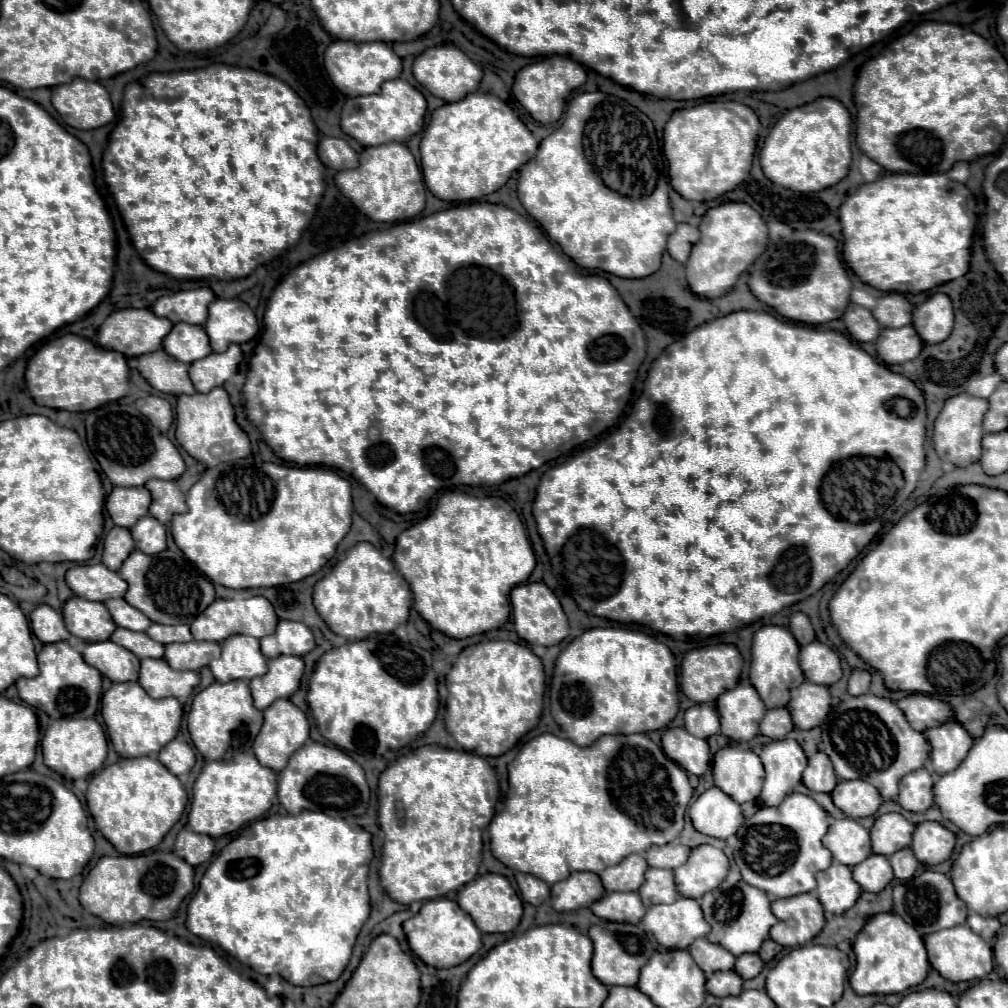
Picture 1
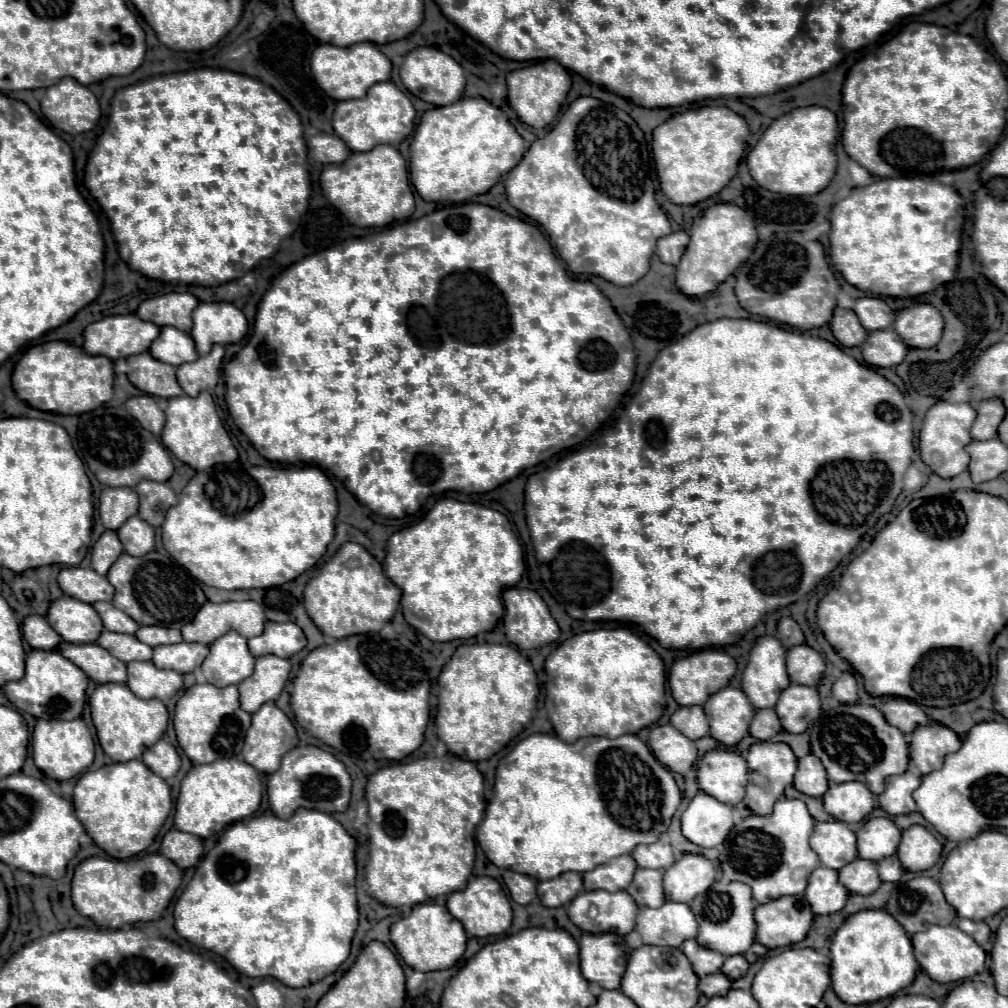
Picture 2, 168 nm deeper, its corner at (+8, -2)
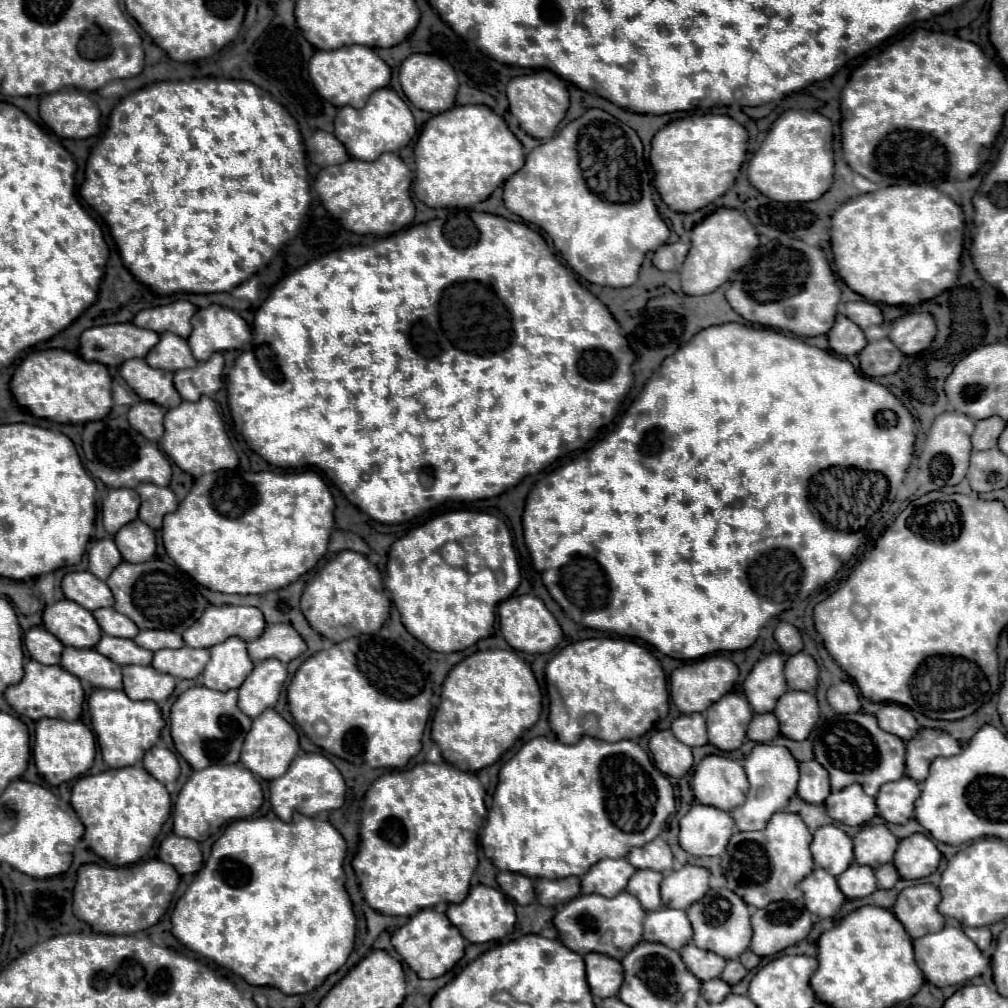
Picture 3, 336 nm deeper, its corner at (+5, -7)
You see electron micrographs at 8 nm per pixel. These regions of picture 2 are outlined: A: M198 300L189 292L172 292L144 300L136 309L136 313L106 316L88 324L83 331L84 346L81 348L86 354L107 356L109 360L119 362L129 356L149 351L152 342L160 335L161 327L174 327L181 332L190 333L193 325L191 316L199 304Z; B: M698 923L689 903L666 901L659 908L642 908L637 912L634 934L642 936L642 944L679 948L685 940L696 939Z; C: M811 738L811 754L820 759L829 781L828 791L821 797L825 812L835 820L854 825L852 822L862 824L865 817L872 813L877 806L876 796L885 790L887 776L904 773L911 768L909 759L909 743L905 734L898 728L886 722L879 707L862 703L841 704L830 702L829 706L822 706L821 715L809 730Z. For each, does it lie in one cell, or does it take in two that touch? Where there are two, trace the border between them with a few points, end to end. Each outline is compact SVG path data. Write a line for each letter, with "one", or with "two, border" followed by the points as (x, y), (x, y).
A: two, border (135, 315), (148, 322), (160, 327)
B: one
C: two, border (829, 783), (856, 780), (876, 795)

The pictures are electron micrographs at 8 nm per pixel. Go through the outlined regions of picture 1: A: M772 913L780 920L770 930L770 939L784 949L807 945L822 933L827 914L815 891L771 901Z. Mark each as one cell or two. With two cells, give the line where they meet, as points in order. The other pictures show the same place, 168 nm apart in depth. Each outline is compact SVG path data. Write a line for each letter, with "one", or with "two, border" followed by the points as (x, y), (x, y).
A: one

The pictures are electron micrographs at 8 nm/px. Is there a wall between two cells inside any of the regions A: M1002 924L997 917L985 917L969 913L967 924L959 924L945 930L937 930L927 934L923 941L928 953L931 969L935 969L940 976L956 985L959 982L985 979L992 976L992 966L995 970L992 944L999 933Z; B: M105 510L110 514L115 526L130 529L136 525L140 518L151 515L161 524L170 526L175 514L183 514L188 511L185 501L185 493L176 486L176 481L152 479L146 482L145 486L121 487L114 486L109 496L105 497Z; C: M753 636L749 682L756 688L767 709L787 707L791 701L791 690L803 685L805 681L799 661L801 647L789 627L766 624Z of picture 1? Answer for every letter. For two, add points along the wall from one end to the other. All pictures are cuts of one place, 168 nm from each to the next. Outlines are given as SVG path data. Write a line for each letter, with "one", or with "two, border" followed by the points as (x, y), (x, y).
A: two, border (967, 922), (973, 930), (991, 944)
B: two, border (145, 486), (151, 495), (148, 507), (149, 514)
C: one

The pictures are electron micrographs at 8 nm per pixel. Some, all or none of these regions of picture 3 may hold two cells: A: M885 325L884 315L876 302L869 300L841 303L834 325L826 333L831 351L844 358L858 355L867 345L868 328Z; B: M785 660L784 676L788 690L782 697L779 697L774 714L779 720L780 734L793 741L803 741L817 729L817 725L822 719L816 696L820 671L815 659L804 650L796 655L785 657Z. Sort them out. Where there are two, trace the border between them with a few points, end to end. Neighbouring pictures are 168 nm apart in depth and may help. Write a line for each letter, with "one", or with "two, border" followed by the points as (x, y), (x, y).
A: two, border (839, 312), (848, 316), (860, 328), (866, 331)
B: two, border (788, 690), (808, 691), (815, 694)

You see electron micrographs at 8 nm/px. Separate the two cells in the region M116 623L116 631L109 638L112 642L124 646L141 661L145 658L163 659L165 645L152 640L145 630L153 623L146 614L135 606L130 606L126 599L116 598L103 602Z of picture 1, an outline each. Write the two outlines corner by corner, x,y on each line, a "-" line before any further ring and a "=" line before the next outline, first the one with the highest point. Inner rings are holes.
116,598
103,602
112,615
116,627
126,628
132,631
145,632
153,623
146,614
135,606
130,606
126,599
=
117,627
109,639
130,650
140,661
145,658
163,659
165,654
165,645
152,640
146,631
138,632

